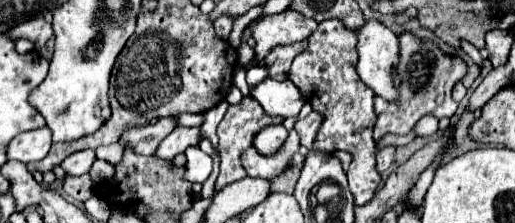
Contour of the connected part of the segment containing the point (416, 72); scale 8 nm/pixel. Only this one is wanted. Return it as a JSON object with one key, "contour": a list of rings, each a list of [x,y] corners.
{"contour":[[[404,33],[400,37],[400,65],[398,75],[402,79],[400,85],[400,99],[394,103],[388,103],[380,97],[376,97],[376,127],[374,127],[374,139],[380,141],[386,133],[406,135],[420,117],[424,115],[436,115],[440,117],[452,117],[458,109],[458,103],[452,99],[452,87],[464,77],[466,63],[462,59],[452,59],[444,55],[432,41],[420,41],[412,33]]]}

